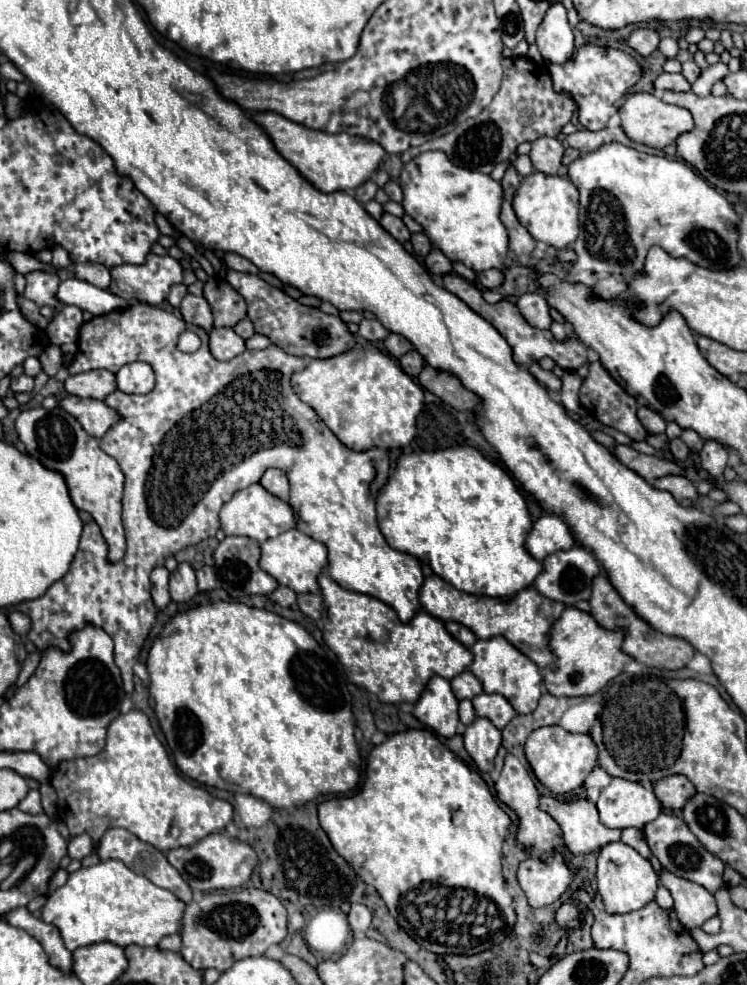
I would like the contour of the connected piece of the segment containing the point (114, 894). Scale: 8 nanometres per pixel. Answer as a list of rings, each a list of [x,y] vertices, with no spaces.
[[[107,860],[69,874],[67,882],[47,898],[41,912],[47,924],[59,928],[65,946],[75,950],[95,942],[113,942],[121,948],[129,944],[157,946],[161,938],[179,932],[183,910],[185,902],[173,892],[131,872],[121,860]]]

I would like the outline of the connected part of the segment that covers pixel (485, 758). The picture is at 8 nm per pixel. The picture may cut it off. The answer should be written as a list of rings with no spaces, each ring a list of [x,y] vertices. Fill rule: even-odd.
[[[477,718],[473,724],[467,726],[465,734],[465,750],[477,764],[481,772],[491,772],[493,760],[501,746],[501,730],[497,730],[489,720]]]

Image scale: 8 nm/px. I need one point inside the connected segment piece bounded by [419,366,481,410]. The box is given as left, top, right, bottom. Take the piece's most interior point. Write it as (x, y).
(448, 387)

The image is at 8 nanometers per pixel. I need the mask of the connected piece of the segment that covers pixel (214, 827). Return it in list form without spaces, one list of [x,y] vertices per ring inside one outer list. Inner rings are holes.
[[[131,710],[127,714],[119,714],[107,726],[107,744],[97,756],[61,762],[57,768],[53,768],[51,786],[57,792],[59,816],[67,824],[69,834],[71,836],[89,834],[95,840],[95,844],[99,842],[99,838],[103,836],[103,832],[107,828],[121,826],[121,828],[129,830],[131,834],[135,834],[139,840],[149,842],[155,848],[167,852],[171,848],[195,844],[211,832],[221,832],[227,826],[227,822],[233,818],[233,808],[227,800],[215,798],[203,786],[195,786],[181,776],[181,772],[169,760],[163,744],[157,740],[157,736],[149,724],[149,718],[141,710]],[[173,826],[181,828],[179,838],[171,836]]]

